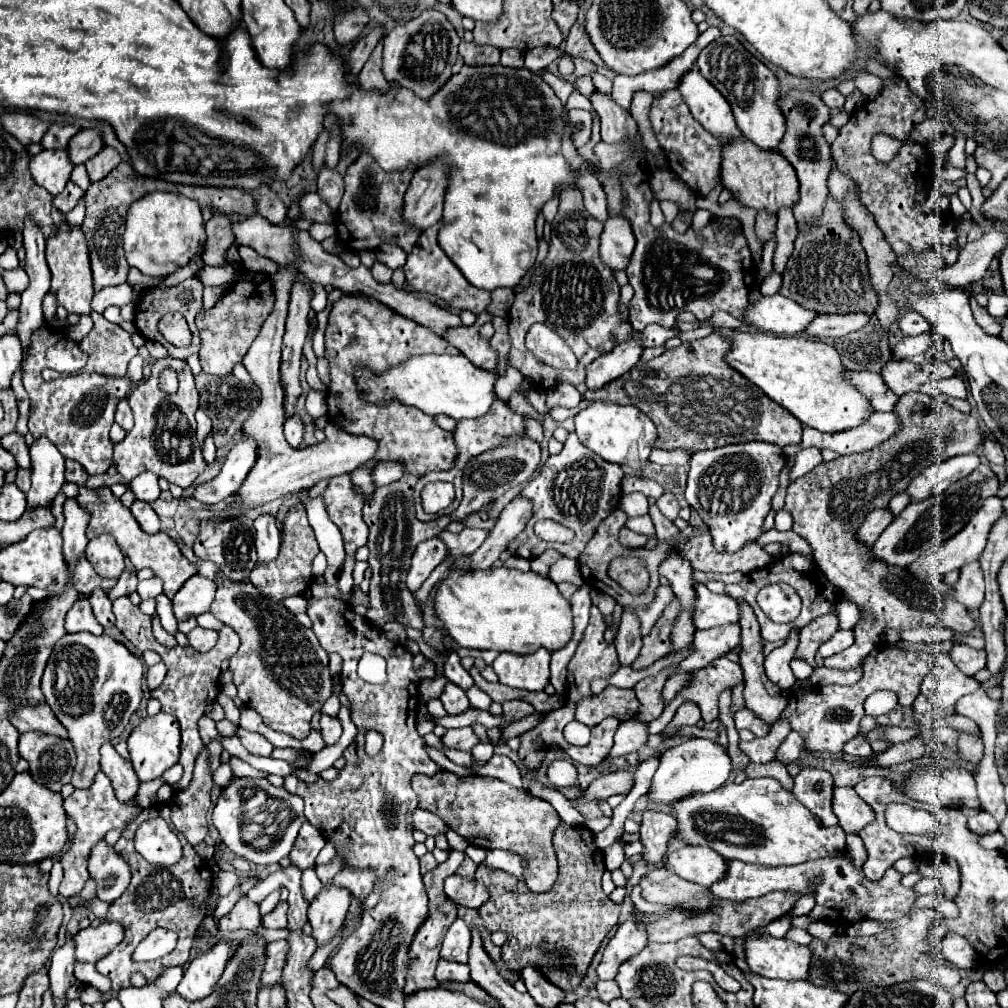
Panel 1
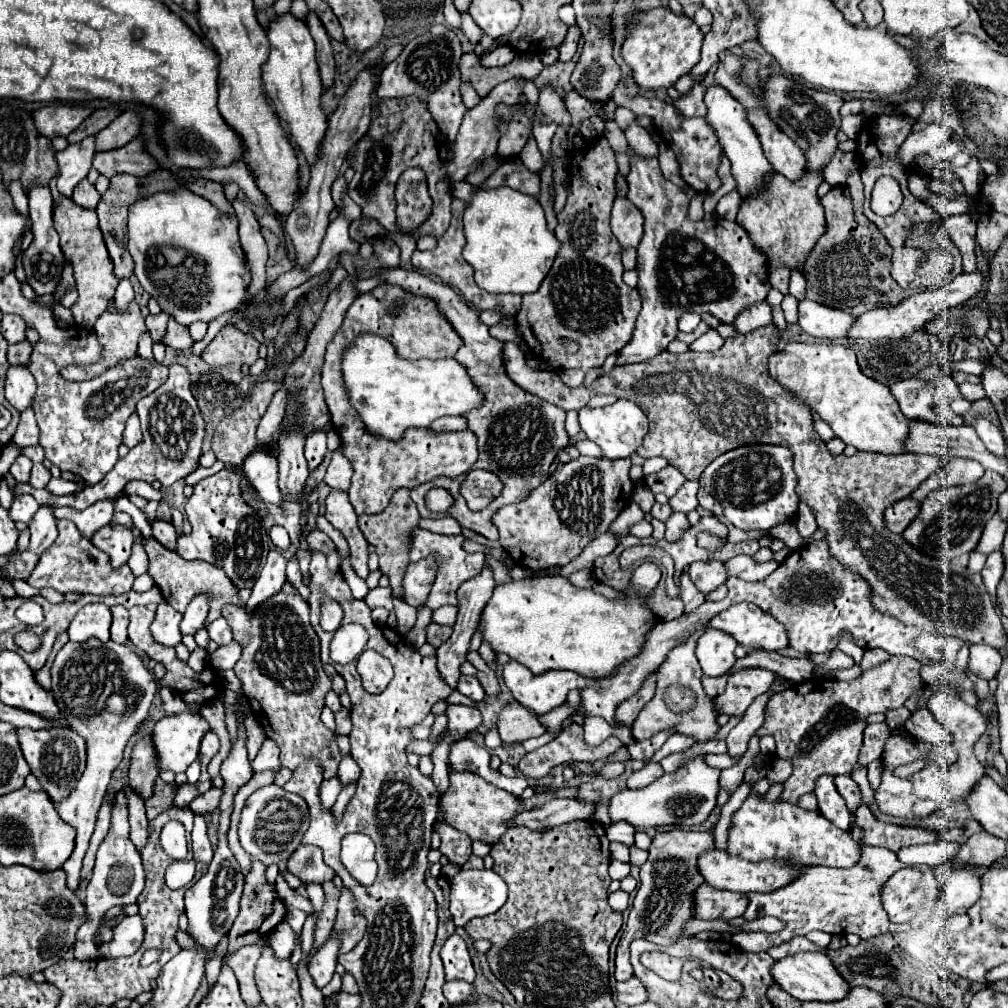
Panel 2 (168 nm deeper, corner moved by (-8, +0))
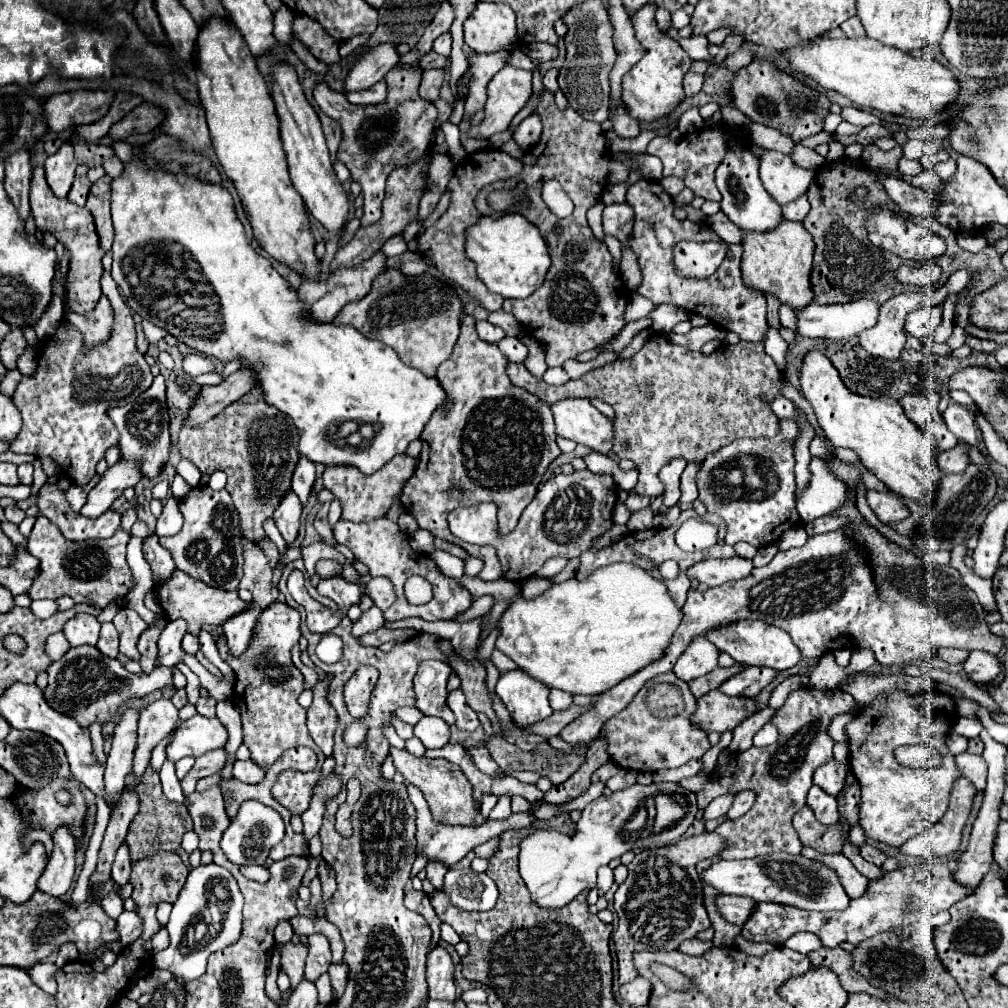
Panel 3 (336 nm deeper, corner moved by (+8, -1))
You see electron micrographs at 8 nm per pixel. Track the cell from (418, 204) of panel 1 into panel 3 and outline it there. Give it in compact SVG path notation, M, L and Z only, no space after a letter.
M502 68L488 82L488 100L484 106L484 120L468 128L470 138L490 138L502 132L510 120L520 112L532 94L532 72L520 68Z

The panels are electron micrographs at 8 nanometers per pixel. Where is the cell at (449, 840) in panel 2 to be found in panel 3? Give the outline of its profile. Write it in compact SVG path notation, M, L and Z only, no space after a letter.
M428 862L426 864L426 878L432 882L432 886L436 888L436 890L440 890L442 888L442 880L444 880L444 872L446 872L448 868L444 866L444 864L440 864L440 862Z

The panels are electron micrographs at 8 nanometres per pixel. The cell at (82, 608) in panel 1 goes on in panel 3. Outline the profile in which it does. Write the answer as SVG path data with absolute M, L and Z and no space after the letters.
M76 614L64 624L64 636L70 642L70 646L82 646L90 644L96 646L98 642L98 632L100 632L100 622L92 614Z

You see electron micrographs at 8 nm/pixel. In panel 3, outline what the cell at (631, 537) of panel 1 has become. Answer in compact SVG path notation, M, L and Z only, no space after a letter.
M648 506L648 508L640 510L640 512L634 512L634 514L630 516L630 520L628 520L626 526L628 526L632 532L650 530L650 528L654 528L652 520L654 520L654 514L652 514L652 510L650 510L650 506Z

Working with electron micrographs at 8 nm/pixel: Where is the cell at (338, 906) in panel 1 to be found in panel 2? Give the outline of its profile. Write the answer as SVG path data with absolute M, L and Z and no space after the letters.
M332 933L330 939L316 951L316 955L312 959L310 975L318 989L328 985L328 981L332 979L336 963L338 963L338 949L340 949L340 939L338 939L338 935Z

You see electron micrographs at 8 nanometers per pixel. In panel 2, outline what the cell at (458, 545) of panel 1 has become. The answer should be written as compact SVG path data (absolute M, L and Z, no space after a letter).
M414 527L410 531L410 563L426 559L428 555L434 555L434 559L438 563L438 573L436 573L436 579L428 593L428 599L426 599L426 607L430 607L432 611L436 611L444 605L456 605L456 591L458 591L460 583L472 579L472 575L476 575L476 571L484 569L484 553L470 555L462 549L462 543L464 543L462 535L456 535L456 537L436 535L436 533L424 531L420 527Z

